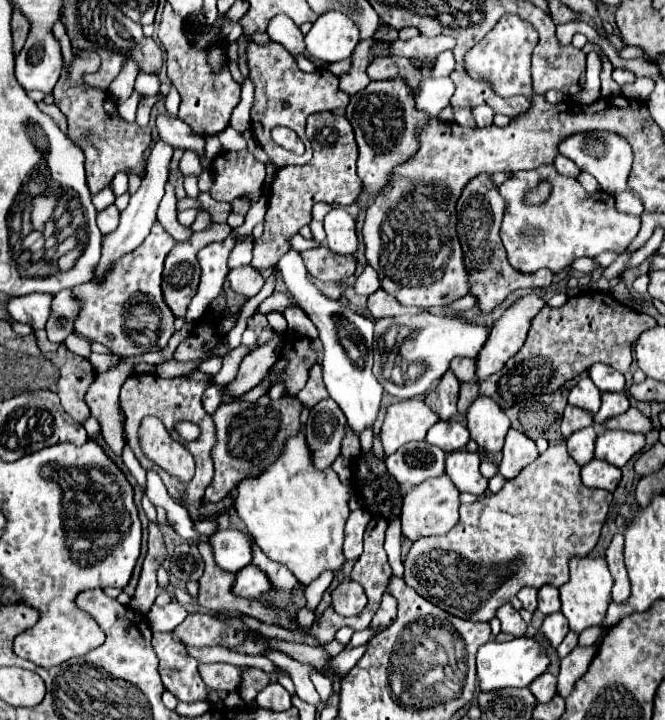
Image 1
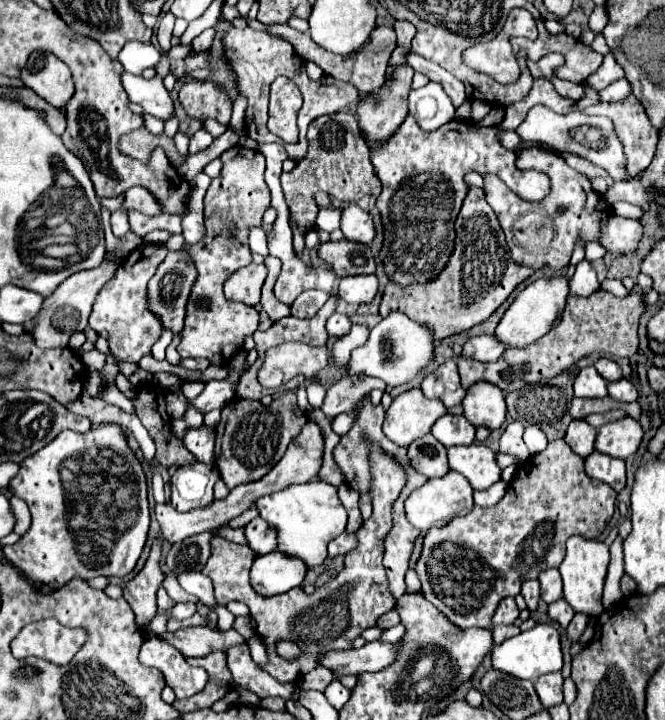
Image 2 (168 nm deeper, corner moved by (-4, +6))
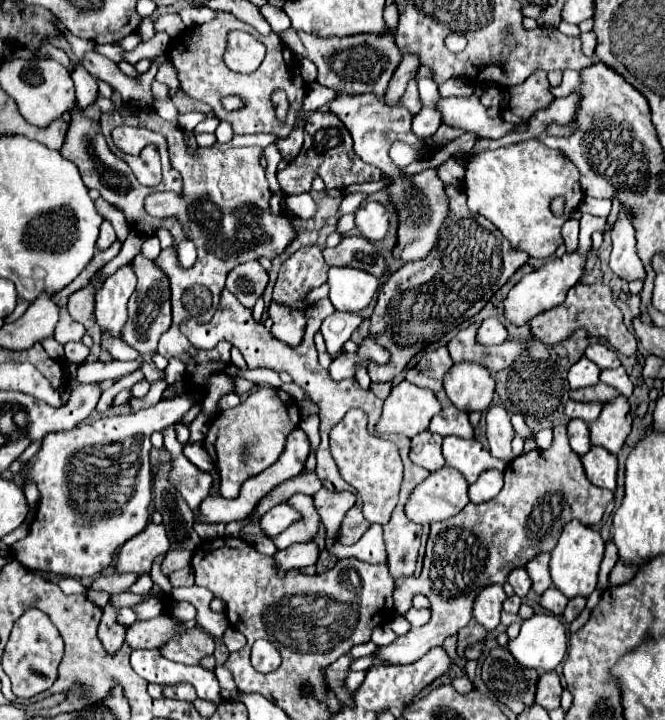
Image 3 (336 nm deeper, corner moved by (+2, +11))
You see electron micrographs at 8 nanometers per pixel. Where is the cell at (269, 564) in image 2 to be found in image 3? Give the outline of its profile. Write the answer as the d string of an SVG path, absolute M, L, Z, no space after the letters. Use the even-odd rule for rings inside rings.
M311 540L311 542L299 542L299 544L293 544L285 550L279 550L275 554L275 560L277 560L281 572L287 572L293 568L313 566L317 562L317 556L319 556L319 548Z

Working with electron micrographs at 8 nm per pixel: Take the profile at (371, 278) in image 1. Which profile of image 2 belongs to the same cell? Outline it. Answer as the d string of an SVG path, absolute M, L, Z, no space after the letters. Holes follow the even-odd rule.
M375 275L345 277L345 279L341 279L341 285L339 285L339 295L351 305L367 303L375 297L375 293L377 293L377 277Z

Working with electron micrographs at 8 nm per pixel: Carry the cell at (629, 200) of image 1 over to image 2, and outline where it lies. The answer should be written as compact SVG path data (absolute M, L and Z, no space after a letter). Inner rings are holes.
M619 201L619 203L613 203L611 205L612 211L615 211L617 215L623 215L623 217L631 217L631 219L639 219L643 215L643 209L639 205L633 205L633 203L625 203L625 201Z

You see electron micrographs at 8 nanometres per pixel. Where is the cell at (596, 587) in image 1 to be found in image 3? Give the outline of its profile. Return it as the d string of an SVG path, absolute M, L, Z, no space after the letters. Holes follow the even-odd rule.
M571 520L569 524L565 524L557 540L557 546L551 550L549 572L553 586L559 588L567 598L589 596L597 586L597 574L599 574L599 564L603 560L603 550L605 550L603 538L595 528L581 524L579 520Z

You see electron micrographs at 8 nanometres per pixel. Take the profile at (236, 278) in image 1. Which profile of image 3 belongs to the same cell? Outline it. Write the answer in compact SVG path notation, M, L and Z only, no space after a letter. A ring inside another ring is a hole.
M245 262L233 268L227 276L227 290L245 306L253 308L257 298L265 292L269 276L259 262Z

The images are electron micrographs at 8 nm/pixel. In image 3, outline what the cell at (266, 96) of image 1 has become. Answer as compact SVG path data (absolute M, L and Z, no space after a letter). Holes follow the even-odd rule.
M215 12L215 18L211 22L189 28L181 36L177 36L173 40L167 56L169 56L169 62L177 70L181 90L191 98L209 104L213 108L213 114L219 120L231 122L233 134L271 132L271 134L277 134L279 138L287 138L289 132L293 130L297 114L301 110L301 102L303 102L307 84L303 80L299 80L299 64L291 64L291 54L277 34L261 36L257 30L253 30L249 24L237 20L233 14ZM229 30L245 30L245 32L257 36L267 46L267 56L265 56L263 64L253 74L237 74L225 66L223 52L225 52L225 36ZM275 90L283 90L287 94L289 116L285 120L275 118L275 108L271 104L271 94ZM229 94L239 94L245 100L245 108L239 110L239 118L233 112L223 110L223 106L221 106L221 98L229 96Z

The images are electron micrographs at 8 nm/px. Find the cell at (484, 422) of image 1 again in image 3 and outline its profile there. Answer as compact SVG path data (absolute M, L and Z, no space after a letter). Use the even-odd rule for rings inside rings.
M473 362L453 364L443 380L447 398L463 412L485 412L493 400L495 380L485 366Z

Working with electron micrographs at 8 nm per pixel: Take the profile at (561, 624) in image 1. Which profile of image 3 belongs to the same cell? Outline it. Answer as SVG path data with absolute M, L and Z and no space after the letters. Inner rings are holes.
M551 586L551 588L547 588L547 592L541 596L541 602L539 602L539 604L541 604L545 610L549 610L551 614L559 616L559 614L563 614L567 602L569 602L569 598L567 598L563 592L559 592L557 588Z

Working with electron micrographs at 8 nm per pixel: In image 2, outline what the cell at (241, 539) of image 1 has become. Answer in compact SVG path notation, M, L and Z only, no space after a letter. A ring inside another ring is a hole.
M257 517L245 525L245 539L247 539L247 545L251 547L251 551L255 555L271 553L277 547L275 531L261 517Z

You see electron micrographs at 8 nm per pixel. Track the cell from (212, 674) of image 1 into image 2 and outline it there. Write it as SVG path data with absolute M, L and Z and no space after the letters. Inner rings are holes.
M215 651L205 657L189 657L187 661L189 661L189 665L203 667L211 679L215 679L223 685L231 685L231 671L227 667L227 655L223 651Z

